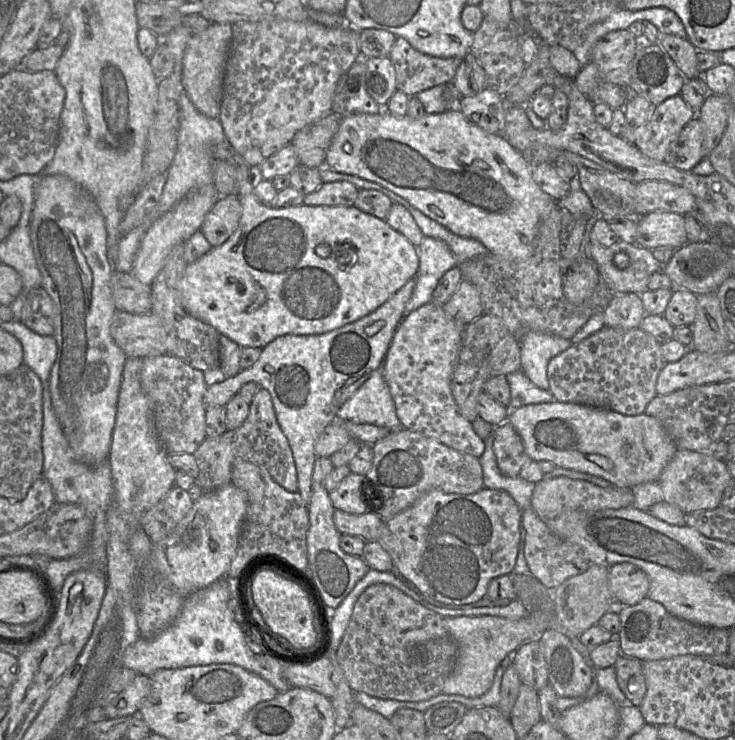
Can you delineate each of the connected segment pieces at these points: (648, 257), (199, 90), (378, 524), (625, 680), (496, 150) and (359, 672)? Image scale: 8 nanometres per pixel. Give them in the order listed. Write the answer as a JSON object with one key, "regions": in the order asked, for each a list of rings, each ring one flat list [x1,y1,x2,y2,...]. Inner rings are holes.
{"regions":[[[590,235,589,256,594,261,602,282,615,293,643,293,647,290,650,276,665,266,653,257,650,249,622,240,604,247,596,239,591,239],[619,252,624,252,629,257,629,264,624,269,614,263,614,257]],[[212,22,203,32,193,34,183,57,183,86,194,107,203,115,218,118,225,63,232,38,232,24]],[[335,509,333,521,336,529,343,535,358,536,367,541,377,541,384,524,380,516,371,512,351,514]],[[621,654,613,665,619,688,629,704,639,707,647,692,642,661]],[[450,109,436,114,425,113,419,119,412,119,408,115,397,117,383,111,378,114,358,113,343,117,340,127,328,149,325,166,345,174,351,174,363,179,376,182,406,199,412,206,424,215,446,227,452,233,480,241,491,253,510,260,525,260,534,253,534,240,537,236,541,220,547,217,557,201,542,191,533,179,533,164,526,161,500,133,488,133,470,122,459,109]],[[378,583,367,587,356,601,336,659,354,693,420,702,442,694,457,653,457,645,445,627,444,617,398,588]]]}

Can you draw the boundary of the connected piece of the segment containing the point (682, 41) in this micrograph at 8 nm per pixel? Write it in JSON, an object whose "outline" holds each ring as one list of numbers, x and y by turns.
{"outline":[[665,35,661,36,658,44,670,55,686,79,696,79,703,75,698,67,698,50,687,38]]}

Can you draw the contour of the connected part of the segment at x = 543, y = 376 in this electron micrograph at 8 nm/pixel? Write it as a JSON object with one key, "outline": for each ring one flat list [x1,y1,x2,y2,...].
{"outline":[[529,330,520,340,521,371,542,390,549,390,547,367,549,361,567,350,573,343,548,333]]}

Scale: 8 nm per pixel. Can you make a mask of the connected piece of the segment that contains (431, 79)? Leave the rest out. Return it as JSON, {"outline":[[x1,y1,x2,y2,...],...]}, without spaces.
{"outline":[[402,37,396,38,388,57,396,72,397,89,409,97,437,85,451,83,461,60,424,54]]}

